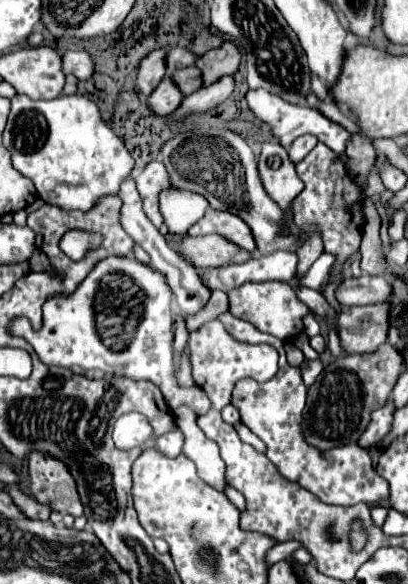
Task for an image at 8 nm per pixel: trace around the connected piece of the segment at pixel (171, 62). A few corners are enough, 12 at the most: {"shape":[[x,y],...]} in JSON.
{"shape":[[170,48],[166,54],[168,74],[188,68],[196,56],[184,48]]}

